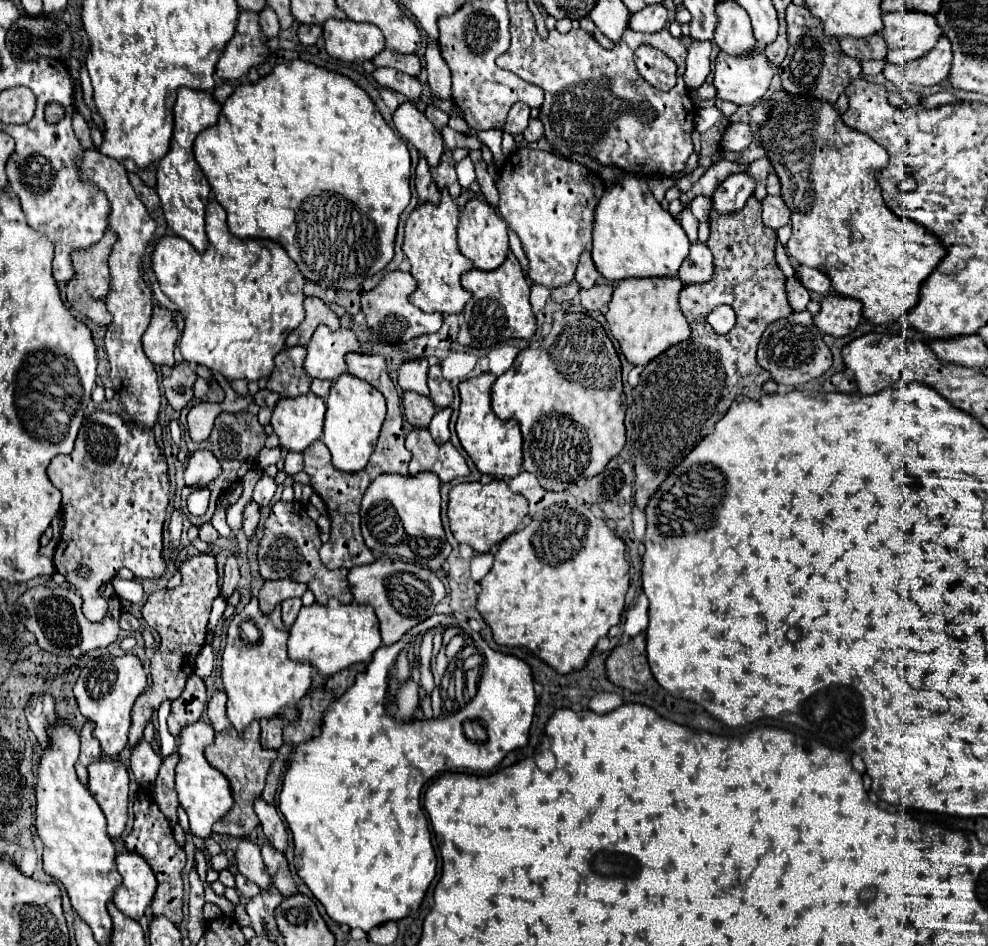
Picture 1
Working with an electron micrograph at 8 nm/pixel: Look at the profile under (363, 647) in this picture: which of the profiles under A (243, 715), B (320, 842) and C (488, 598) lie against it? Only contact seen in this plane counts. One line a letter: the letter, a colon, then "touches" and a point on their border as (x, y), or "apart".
A: touches (294, 659)
B: touches (374, 653)
C: apart

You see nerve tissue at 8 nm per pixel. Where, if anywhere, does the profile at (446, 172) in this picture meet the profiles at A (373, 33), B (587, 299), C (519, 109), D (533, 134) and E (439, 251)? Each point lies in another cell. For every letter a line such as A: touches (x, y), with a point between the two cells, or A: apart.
A: apart
B: apart
C: apart
D: apart
E: touches (448, 192)

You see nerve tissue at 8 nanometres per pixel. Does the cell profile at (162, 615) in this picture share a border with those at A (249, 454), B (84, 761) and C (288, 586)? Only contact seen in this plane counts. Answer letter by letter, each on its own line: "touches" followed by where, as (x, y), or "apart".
A: apart
B: apart
C: apart

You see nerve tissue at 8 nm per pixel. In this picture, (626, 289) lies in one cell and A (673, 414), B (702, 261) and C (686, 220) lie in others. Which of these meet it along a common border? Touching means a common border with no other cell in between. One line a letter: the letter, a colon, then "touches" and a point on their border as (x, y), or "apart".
A: touches (685, 319)
B: touches (680, 280)
C: apart

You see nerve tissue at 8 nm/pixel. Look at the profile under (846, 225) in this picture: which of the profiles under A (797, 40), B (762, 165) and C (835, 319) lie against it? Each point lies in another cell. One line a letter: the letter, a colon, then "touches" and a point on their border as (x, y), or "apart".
A: touches (808, 96)
B: touches (769, 162)
C: touches (855, 299)

